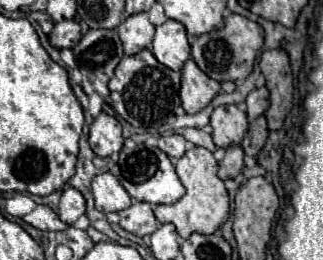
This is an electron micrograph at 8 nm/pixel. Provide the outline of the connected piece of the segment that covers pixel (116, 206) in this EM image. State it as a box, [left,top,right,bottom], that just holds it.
[93,173,131,213]

